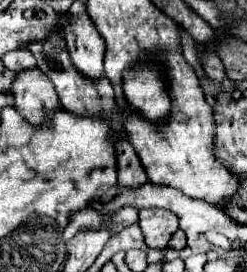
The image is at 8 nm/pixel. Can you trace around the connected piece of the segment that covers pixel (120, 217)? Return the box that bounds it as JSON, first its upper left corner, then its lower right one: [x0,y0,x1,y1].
[104,206,138,234]

